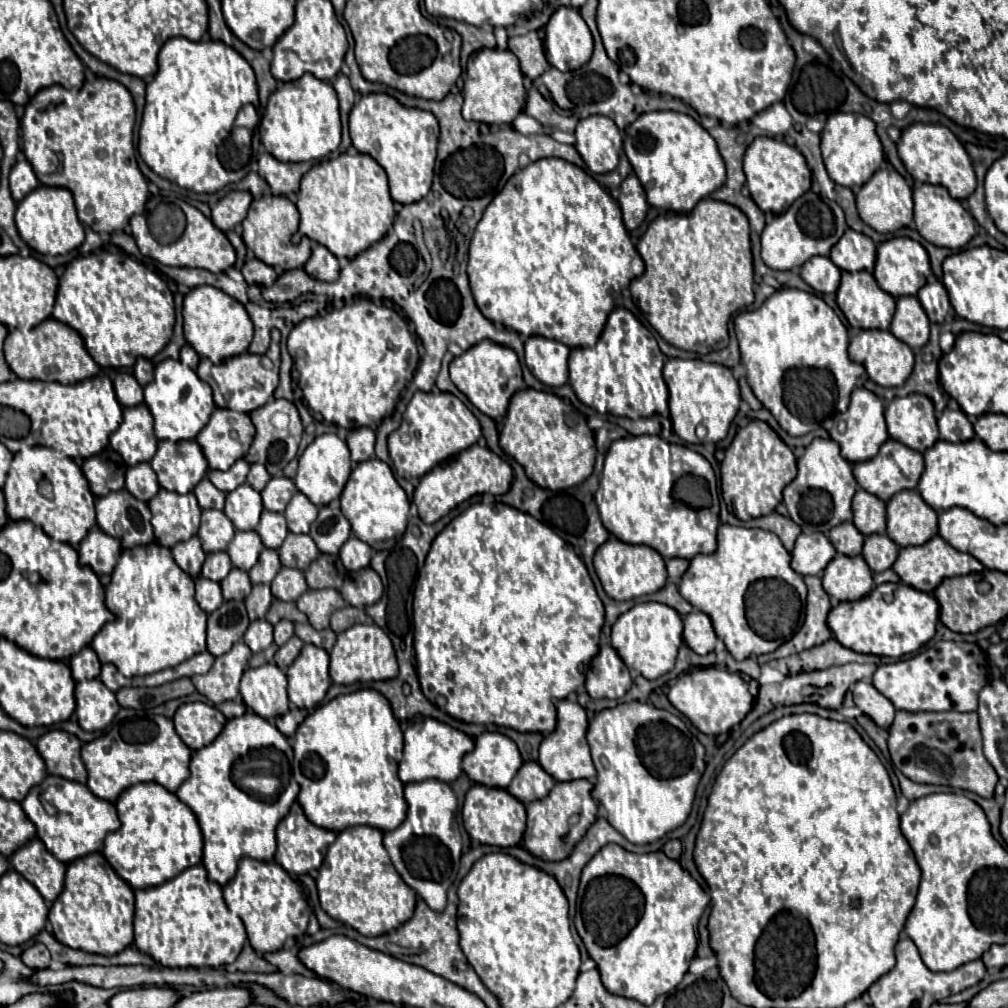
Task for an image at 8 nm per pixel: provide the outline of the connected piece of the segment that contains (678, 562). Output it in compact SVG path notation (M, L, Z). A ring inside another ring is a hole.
M667 558L667 560L665 560L665 566L667 566L669 578L671 578L673 582L677 582L677 580L681 578L681 574L687 570L689 560L685 560L685 558Z

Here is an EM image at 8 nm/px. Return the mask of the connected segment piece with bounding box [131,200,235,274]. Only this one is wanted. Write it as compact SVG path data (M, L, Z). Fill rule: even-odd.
M179 200L181 204L181 210L185 212L185 218L187 218L187 226L183 230L183 234L173 242L173 244L159 244L149 228L147 228L147 222L145 222L145 214L137 214L131 218L131 234L141 250L141 254L161 262L161 264L167 264L167 266L189 266L189 268L205 268L209 272L225 272L227 268L231 268L235 264L235 248L231 246L231 242L227 240L225 232L221 232L213 222L211 218L207 218L203 212L199 212L197 208L189 206L187 202Z

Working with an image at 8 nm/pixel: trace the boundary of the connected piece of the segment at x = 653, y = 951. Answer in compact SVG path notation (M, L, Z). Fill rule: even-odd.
M607 844L583 868L579 888L581 896L575 928L585 942L589 956L597 962L601 982L609 992L635 998L649 1006L659 994L673 990L683 980L697 950L699 918L711 898L695 882L695 878L685 868L681 868L677 860L667 858L661 850L649 854L633 854L617 844Z

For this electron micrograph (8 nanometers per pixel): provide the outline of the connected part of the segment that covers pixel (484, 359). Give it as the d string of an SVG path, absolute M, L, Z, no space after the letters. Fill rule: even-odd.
M483 340L471 346L469 350L465 350L461 356L457 356L449 364L449 374L453 384L471 400L471 404L493 420L499 420L505 416L509 398L523 386L521 364L517 354L511 348L491 340Z

